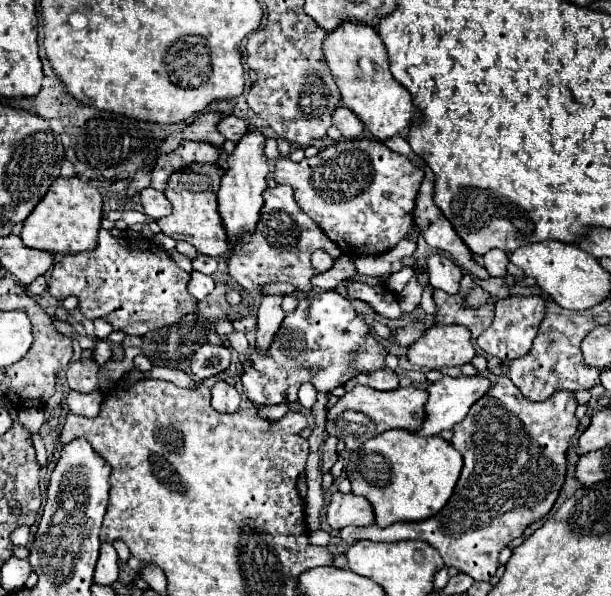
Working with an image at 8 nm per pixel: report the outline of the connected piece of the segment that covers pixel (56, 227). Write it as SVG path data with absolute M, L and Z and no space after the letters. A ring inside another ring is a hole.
M78 176L58 178L32 214L24 220L22 242L50 254L80 254L96 248L102 224L102 196L94 184L82 182Z

